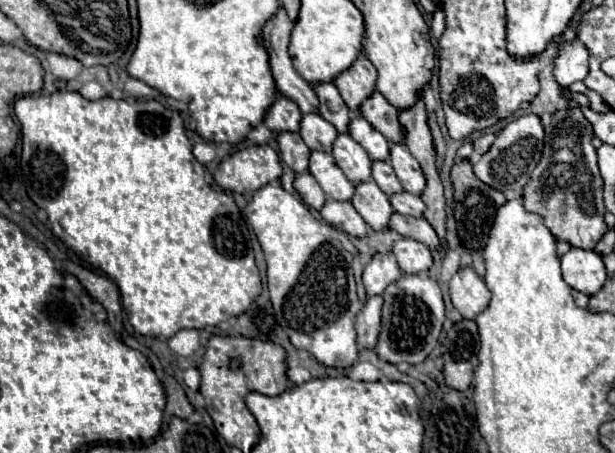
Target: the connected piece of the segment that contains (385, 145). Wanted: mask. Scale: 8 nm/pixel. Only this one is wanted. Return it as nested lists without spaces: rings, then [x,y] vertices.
[[[360,115],[352,117],[350,125],[348,125],[348,133],[352,135],[354,141],[358,141],[366,149],[370,159],[374,159],[374,161],[388,159],[388,149],[390,149],[388,139],[380,131],[376,131],[364,117],[360,117]]]

